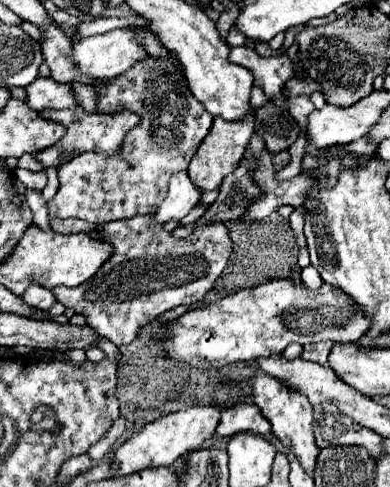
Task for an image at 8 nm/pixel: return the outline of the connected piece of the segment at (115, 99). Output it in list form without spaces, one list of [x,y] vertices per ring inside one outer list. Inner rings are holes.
[[[169,53],[167,59],[153,59],[147,55],[141,63],[135,63],[129,71],[125,71],[121,77],[111,79],[107,85],[93,85],[97,89],[97,111],[99,113],[115,113],[121,109],[139,113],[141,123],[133,127],[133,131],[127,133],[121,149],[113,155],[105,153],[93,153],[85,151],[71,161],[63,163],[59,167],[59,191],[49,201],[49,217],[51,219],[85,219],[89,223],[107,223],[113,219],[127,219],[135,215],[149,215],[153,213],[153,207],[165,199],[167,183],[173,173],[187,171],[193,155],[197,153],[197,147],[205,139],[205,135],[211,129],[213,115],[193,99],[193,93],[189,91],[189,85],[185,83],[185,77],[179,75],[181,63],[177,63],[177,57]]]

